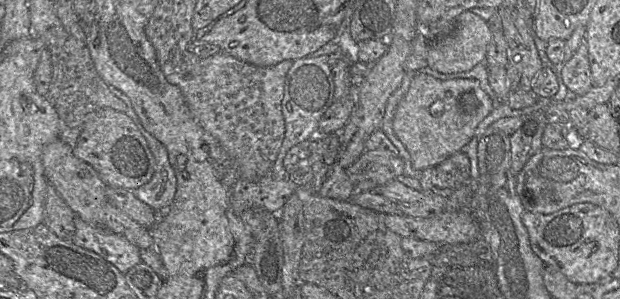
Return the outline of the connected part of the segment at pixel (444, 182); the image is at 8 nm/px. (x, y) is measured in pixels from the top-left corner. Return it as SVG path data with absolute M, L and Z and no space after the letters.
M461 150L435 166L434 185L440 189L455 189L470 180L470 160Z

